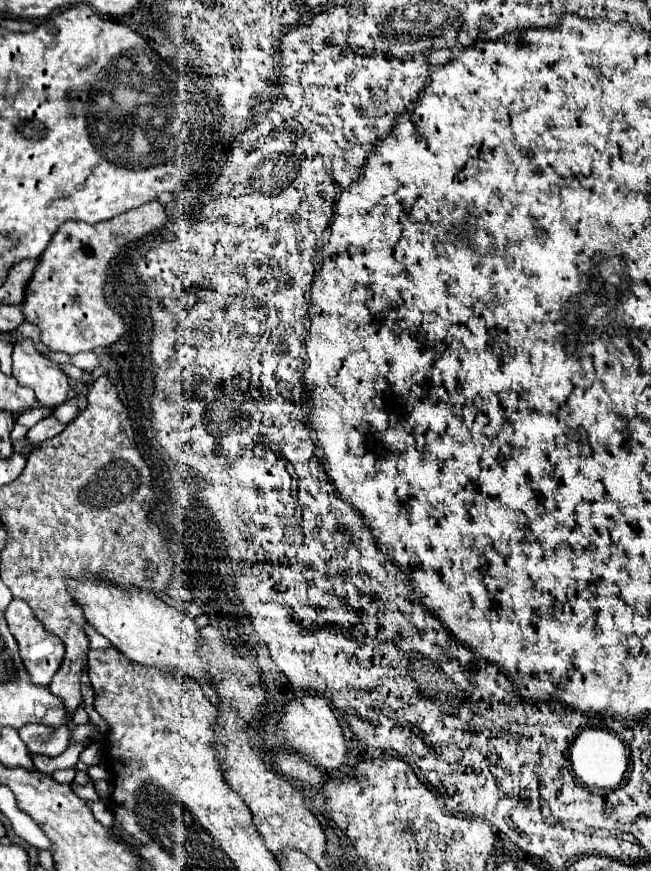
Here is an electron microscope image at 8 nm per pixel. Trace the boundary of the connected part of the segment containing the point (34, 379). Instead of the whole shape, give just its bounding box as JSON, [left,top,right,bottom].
[14,339,68,409]

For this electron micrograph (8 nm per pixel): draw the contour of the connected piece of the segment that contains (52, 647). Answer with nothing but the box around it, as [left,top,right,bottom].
[6,599,64,685]

